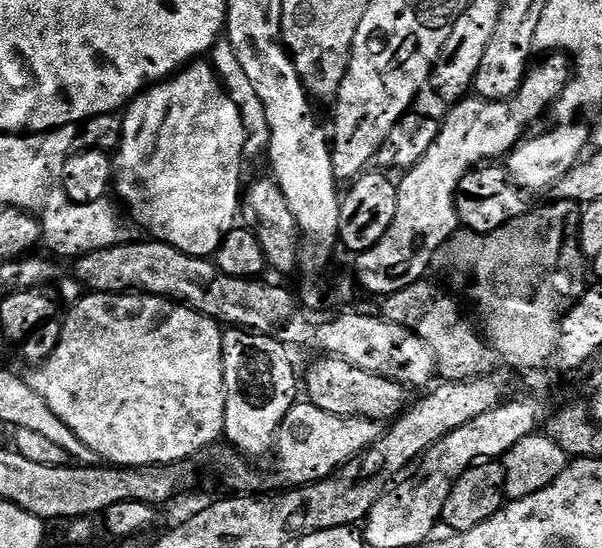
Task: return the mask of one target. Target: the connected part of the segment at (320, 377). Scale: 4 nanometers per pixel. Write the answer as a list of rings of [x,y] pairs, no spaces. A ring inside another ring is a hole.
[[[325,356],[322,362],[313,366],[309,375],[304,375],[303,390],[307,392],[308,401],[323,408],[323,412],[335,412],[335,416],[348,418],[371,418],[396,420],[405,413],[410,405],[410,391],[400,386],[395,380],[387,380],[383,376],[375,376],[375,372],[367,372],[363,368],[355,368],[355,364],[344,362],[341,358]]]

